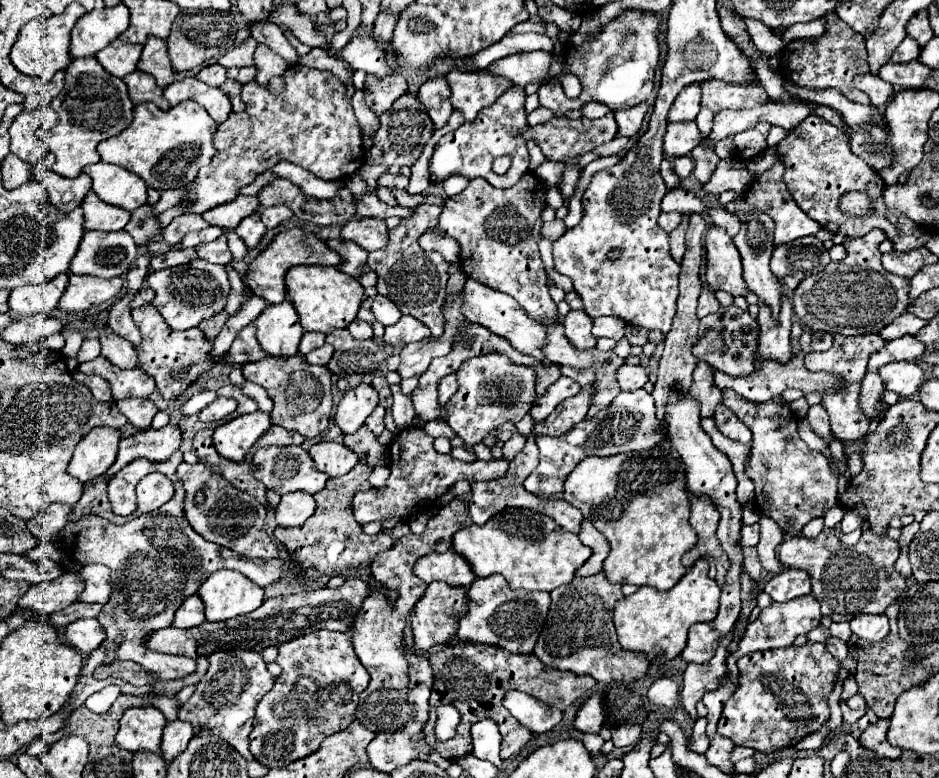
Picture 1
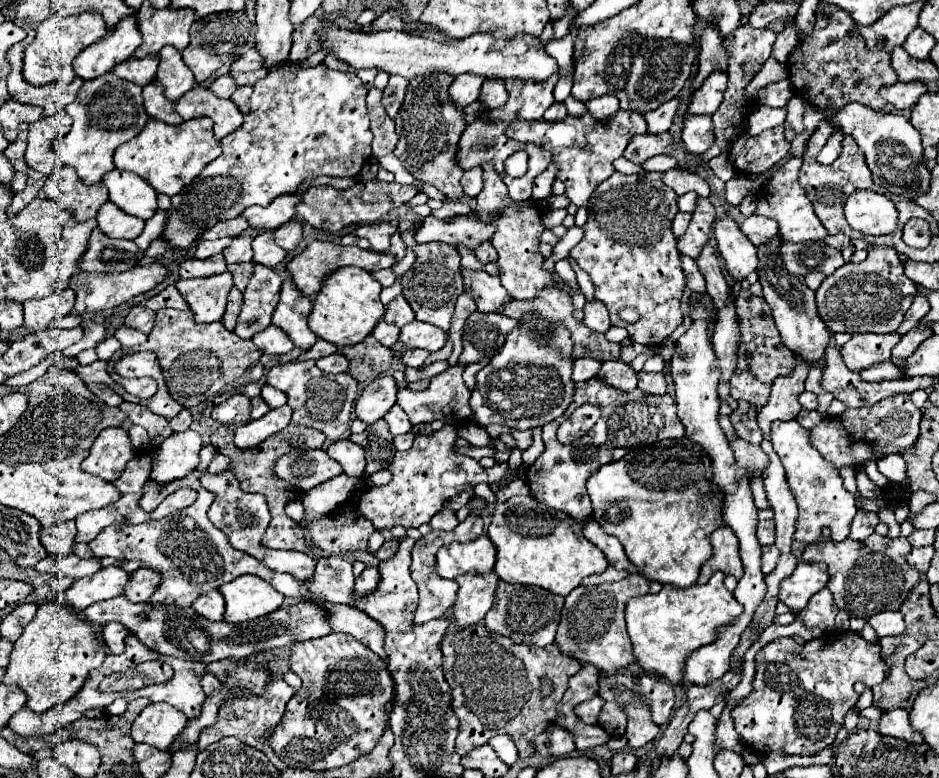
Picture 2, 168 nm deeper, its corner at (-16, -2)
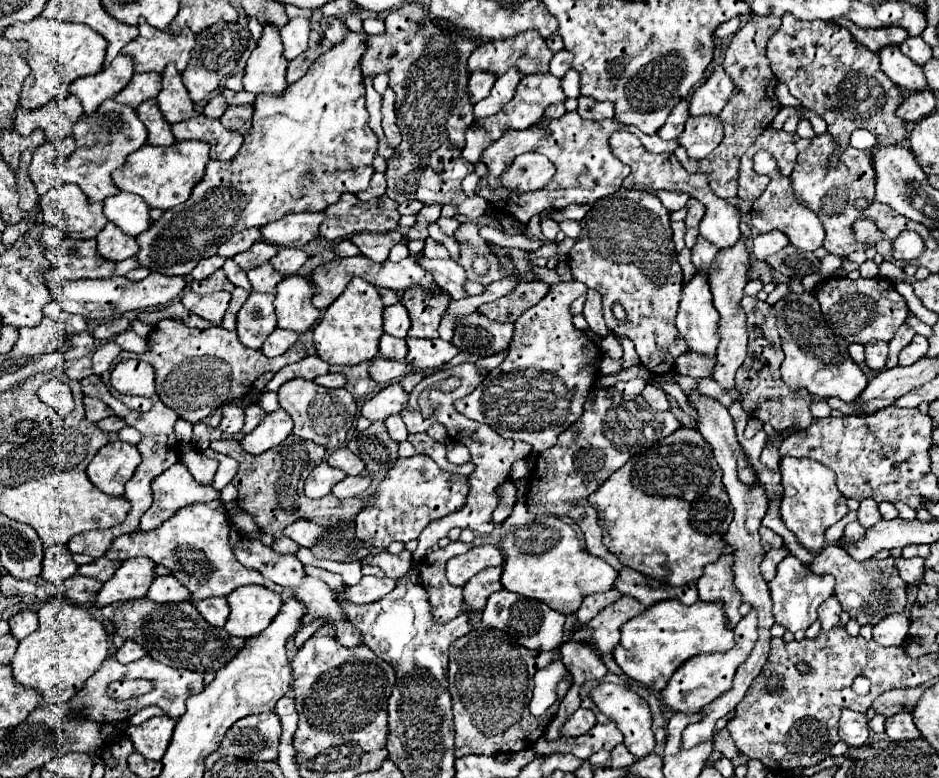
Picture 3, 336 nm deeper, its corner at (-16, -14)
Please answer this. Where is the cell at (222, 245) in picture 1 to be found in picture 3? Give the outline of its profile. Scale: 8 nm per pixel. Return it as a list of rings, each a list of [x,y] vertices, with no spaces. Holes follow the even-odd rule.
[[[260,240],[260,242],[256,242],[250,250],[242,252],[242,254],[236,254],[236,256],[234,256],[234,262],[236,262],[242,270],[248,272],[248,270],[252,270],[252,268],[256,268],[256,266],[262,266],[264,262],[268,262],[268,260],[270,260],[272,256],[276,256],[276,254],[278,254],[278,246]]]

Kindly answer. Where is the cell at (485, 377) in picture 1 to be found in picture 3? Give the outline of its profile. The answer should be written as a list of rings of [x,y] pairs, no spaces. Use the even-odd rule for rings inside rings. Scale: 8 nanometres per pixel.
[[[568,280],[568,282],[550,286],[550,292],[542,298],[542,302],[538,302],[536,306],[526,310],[516,320],[514,338],[510,342],[510,352],[508,352],[506,360],[498,368],[490,370],[488,378],[484,378],[472,394],[456,400],[454,408],[474,422],[488,424],[494,432],[498,432],[504,438],[524,440],[524,442],[532,444],[534,452],[544,452],[544,450],[552,448],[556,444],[558,436],[570,424],[574,424],[580,418],[580,414],[584,412],[584,402],[588,398],[592,384],[596,382],[598,360],[602,358],[600,346],[594,340],[590,340],[584,332],[576,330],[572,324],[574,316],[570,312],[570,304],[582,294],[586,294],[586,286],[578,280]]]

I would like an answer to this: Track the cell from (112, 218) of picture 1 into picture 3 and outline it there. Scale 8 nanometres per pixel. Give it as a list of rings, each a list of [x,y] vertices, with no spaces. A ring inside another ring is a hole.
[[[108,222],[102,228],[102,232],[96,236],[96,242],[98,242],[98,254],[102,258],[112,260],[112,262],[126,260],[126,258],[134,256],[138,252],[138,248],[140,248],[138,242],[136,242],[136,238],[128,238],[112,222]]]

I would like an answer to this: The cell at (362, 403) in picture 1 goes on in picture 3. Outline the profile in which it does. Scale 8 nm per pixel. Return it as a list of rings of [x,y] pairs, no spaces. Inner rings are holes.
[[[390,384],[384,390],[380,390],[374,398],[370,398],[362,406],[362,416],[376,422],[376,420],[386,420],[392,414],[400,414],[404,404],[408,404],[408,392],[398,384]]]

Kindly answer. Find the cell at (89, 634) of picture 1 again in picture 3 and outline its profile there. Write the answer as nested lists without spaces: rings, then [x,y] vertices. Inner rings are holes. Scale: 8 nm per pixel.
[[[128,640],[128,642],[124,642],[124,646],[116,652],[114,658],[116,658],[118,662],[122,662],[122,664],[128,664],[128,662],[134,662],[134,660],[138,660],[138,658],[142,658],[142,656],[148,656],[148,652],[146,652],[140,644]]]

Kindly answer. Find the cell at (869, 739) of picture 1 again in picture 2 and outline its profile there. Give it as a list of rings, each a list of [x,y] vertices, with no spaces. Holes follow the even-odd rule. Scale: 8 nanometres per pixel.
[[[902,708],[882,714],[882,718],[880,718],[880,734],[900,738],[900,740],[908,740],[908,742],[916,742],[916,744],[922,742],[920,734],[916,734],[916,730],[912,730],[912,726],[910,726],[908,712],[902,710]]]

